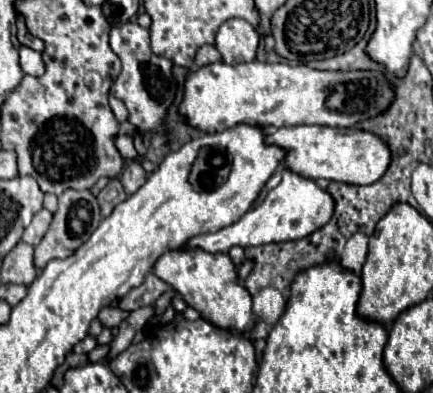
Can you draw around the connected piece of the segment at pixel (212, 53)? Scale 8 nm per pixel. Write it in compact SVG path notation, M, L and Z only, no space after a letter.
M205 44L197 50L197 58L195 58L197 66L205 66L205 64L213 64L213 62L221 62L221 54L215 46Z

